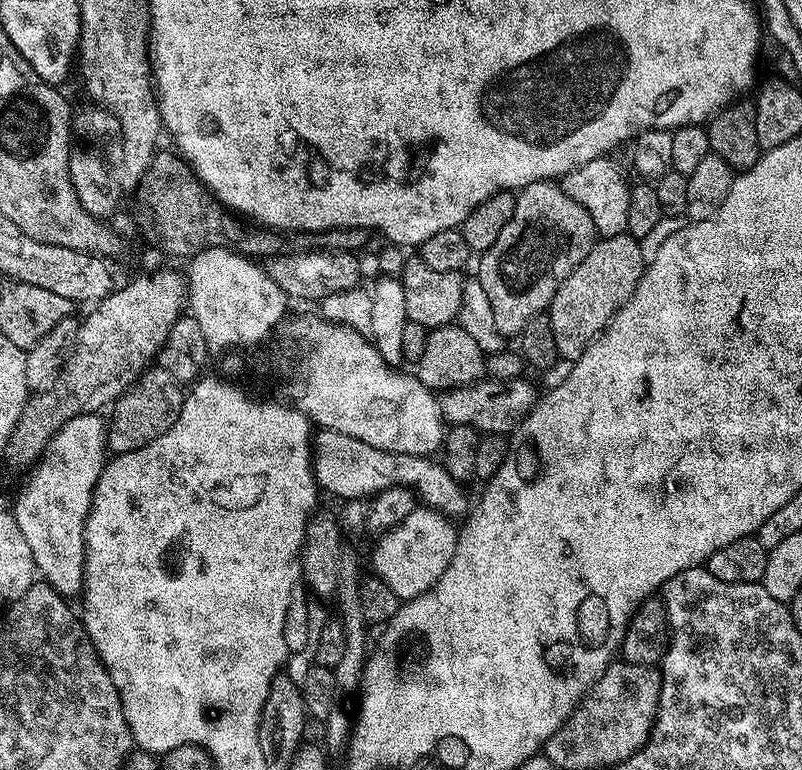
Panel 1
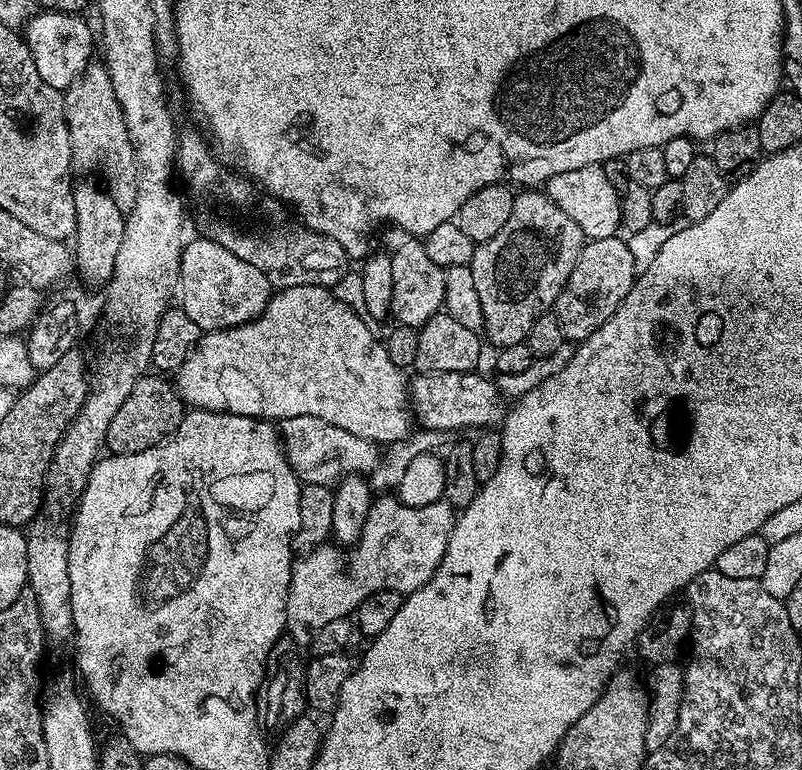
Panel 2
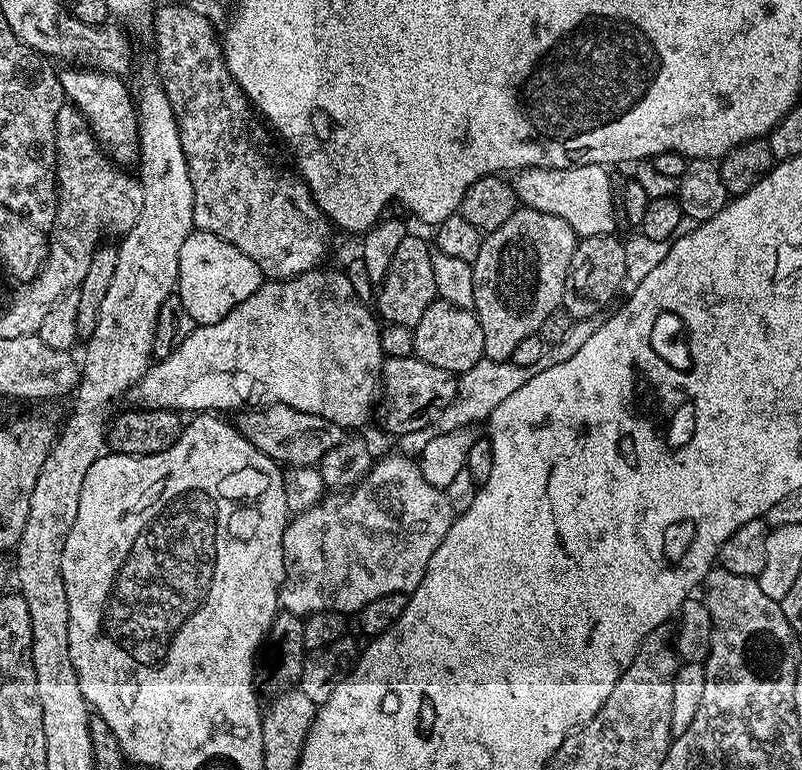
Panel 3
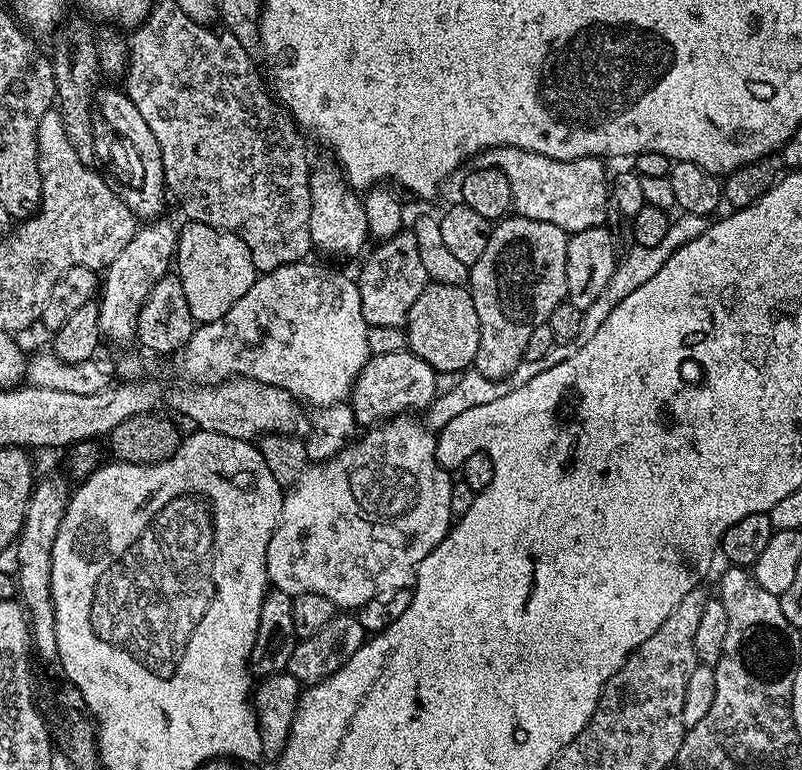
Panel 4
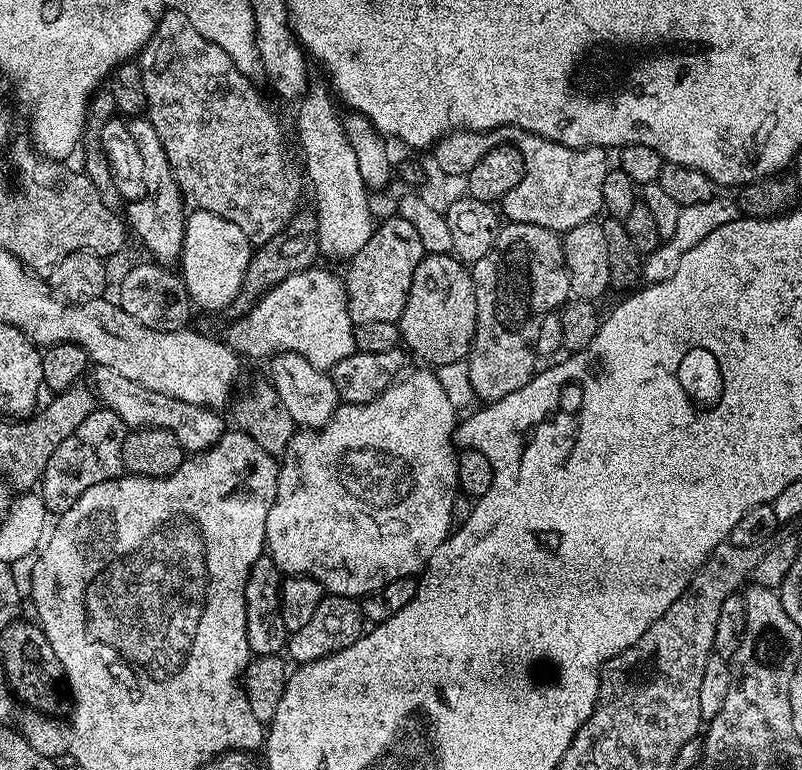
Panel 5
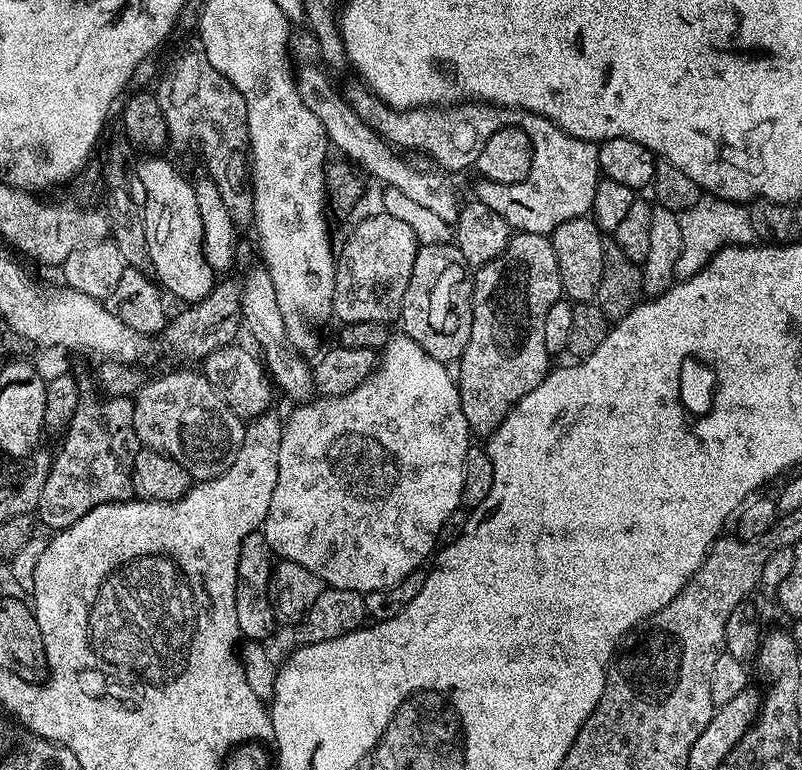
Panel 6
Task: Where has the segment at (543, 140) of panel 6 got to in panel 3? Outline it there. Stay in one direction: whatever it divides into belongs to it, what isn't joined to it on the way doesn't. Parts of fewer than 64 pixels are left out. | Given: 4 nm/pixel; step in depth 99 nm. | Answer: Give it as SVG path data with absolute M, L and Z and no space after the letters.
M587 164L586 166L574 166L573 168L525 168L515 177L514 187L516 189L517 201L525 208L533 208L534 210L542 210L542 214L554 214L558 218L562 218L562 222L566 222L566 226L570 226L576 232L577 237L586 236L610 236L617 230L616 216L618 220L618 204L614 199L614 188L612 192L612 180L608 177L609 169L603 164Z

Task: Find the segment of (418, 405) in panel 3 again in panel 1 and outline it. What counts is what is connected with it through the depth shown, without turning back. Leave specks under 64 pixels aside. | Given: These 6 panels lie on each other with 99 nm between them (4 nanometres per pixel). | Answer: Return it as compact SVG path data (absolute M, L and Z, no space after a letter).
M481 378L474 384L447 389L443 396L442 411L449 425L470 426L480 434L508 434L519 428L522 421L528 417L528 411L538 399L538 391L536 392L535 386L528 378L507 382Z

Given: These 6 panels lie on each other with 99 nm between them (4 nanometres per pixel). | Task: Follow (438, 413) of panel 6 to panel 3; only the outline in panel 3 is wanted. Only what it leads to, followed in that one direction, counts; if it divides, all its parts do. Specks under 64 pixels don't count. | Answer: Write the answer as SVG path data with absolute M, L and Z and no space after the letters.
M403 454L384 456L359 484L344 494L328 494L310 510L293 515L284 532L284 580L280 584L279 607L301 618L316 612L359 613L374 598L395 592L411 593L424 577L426 566L446 538L454 513L444 488L422 478L419 463Z

